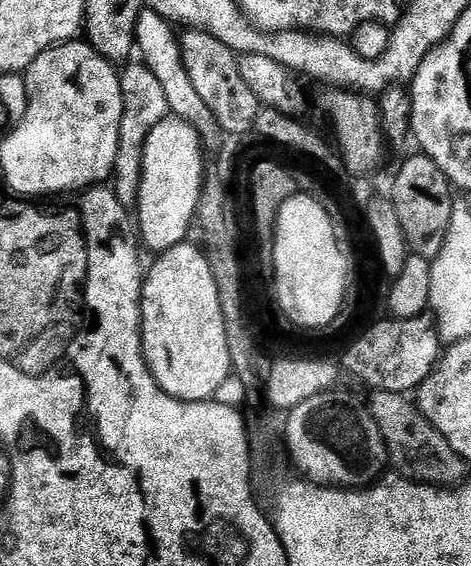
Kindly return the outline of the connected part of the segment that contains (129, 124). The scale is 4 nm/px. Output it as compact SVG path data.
M137 64L137 66L126 67L120 74L120 83L122 84L124 111L122 112L120 139L118 140L118 160L114 171L114 189L119 202L126 208L132 208L135 207L140 191L144 145L150 132L154 132L157 124L163 118L169 117L170 113L161 81L148 66Z

